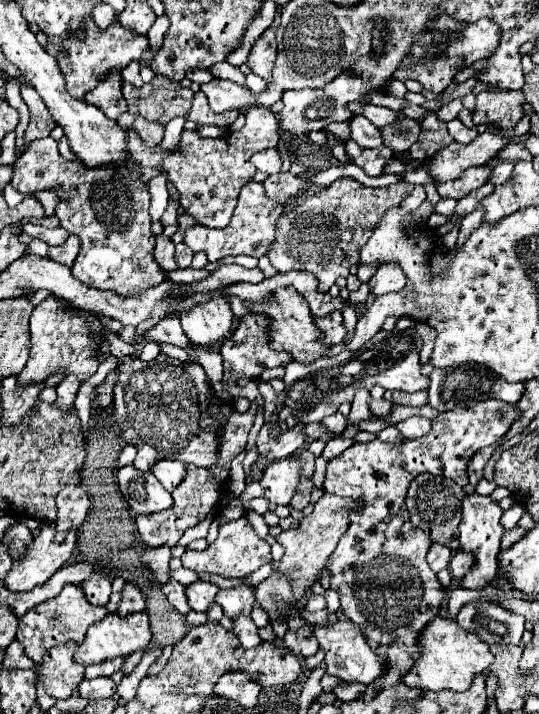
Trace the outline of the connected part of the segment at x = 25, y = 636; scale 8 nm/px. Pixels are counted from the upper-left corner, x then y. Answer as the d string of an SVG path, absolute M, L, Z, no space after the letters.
M65 585L65 589L57 597L29 609L29 613L25 613L25 617L19 619L17 641L25 647L25 653L29 659L33 659L35 663L41 663L45 649L51 649L55 645L63 645L69 641L81 643L87 635L87 629L97 621L101 621L107 613L109 613L107 607L91 605L79 585Z

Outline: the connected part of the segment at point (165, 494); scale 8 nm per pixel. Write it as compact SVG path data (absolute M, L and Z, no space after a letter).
M125 465L117 471L119 489L127 499L133 513L157 513L173 505L173 497L165 487L151 475Z

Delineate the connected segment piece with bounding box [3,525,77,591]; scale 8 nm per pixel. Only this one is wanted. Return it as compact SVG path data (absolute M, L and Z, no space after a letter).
M41 525L41 533L33 539L21 561L13 563L5 577L3 583L7 589L29 591L35 585L43 585L69 561L77 547L77 531L69 531L65 541L57 543L53 529L53 525Z

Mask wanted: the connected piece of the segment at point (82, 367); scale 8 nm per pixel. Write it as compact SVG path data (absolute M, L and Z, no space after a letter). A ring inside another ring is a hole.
M49 295L41 305L33 309L29 329L31 329L31 357L25 369L17 375L19 389L39 385L57 373L77 375L79 381L87 381L97 371L97 359L93 357L93 351L99 349L105 337L101 335L101 323L95 315L87 315L83 311L69 313L55 295ZM91 331L97 333L97 339L89 337Z

